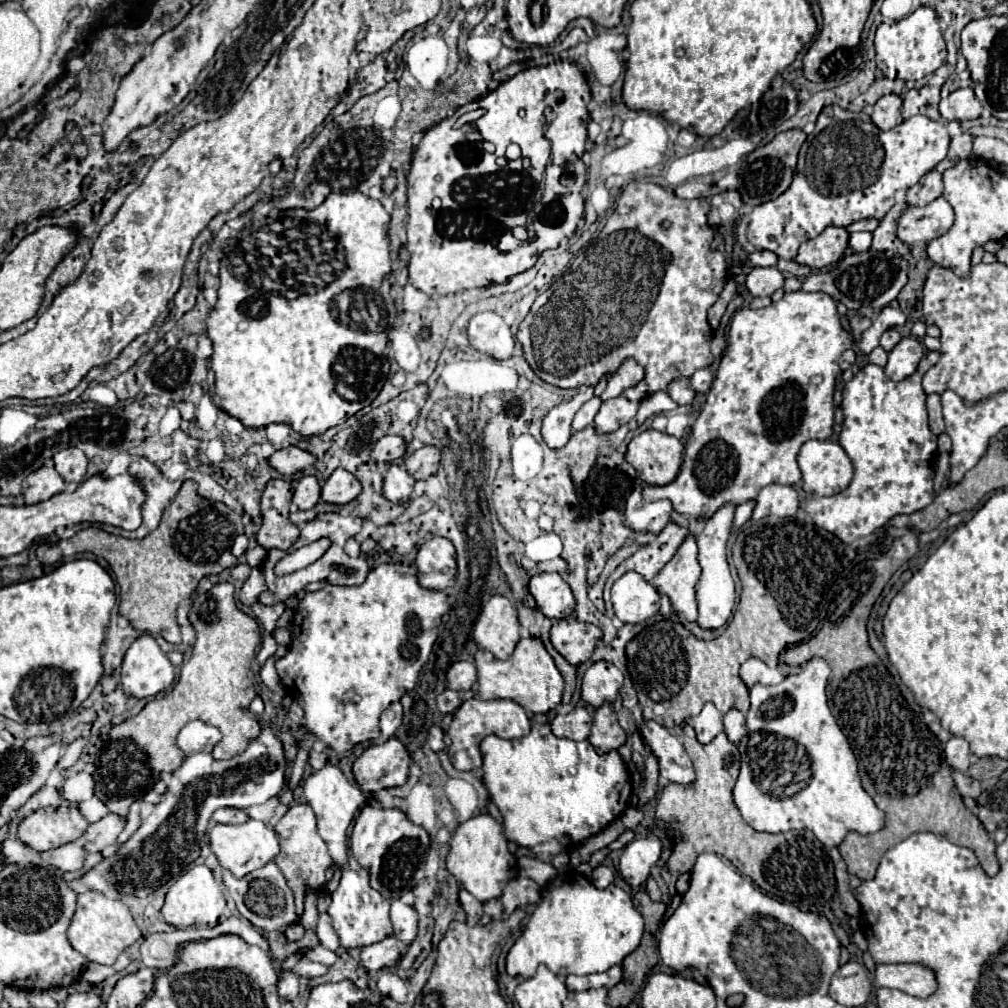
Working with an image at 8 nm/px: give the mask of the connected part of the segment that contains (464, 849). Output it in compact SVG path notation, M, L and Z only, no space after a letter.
M484 813L458 825L450 839L446 867L466 891L470 891L478 901L484 903L488 899L502 895L502 883L508 879L510 859L512 853L508 851L508 841L504 837L502 825L494 817Z

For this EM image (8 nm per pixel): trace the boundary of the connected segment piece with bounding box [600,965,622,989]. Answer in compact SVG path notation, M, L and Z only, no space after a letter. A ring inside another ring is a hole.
M616 965L616 967L608 969L604 975L606 975L606 979L604 979L604 983L600 983L600 985L604 985L604 987L612 989L612 987L614 987L616 983L620 983L620 979L622 979L622 967L620 967L620 965Z

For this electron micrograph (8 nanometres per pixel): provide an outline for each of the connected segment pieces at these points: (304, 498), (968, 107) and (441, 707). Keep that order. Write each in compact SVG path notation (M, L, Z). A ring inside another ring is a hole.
M306 475L296 483L292 503L298 509L312 509L320 501L320 485L314 475Z
M970 87L966 89L956 89L954 93L948 95L948 103L952 107L954 119L966 121L966 119L976 119L982 113L982 105L978 103L974 91Z
M444 689L437 697L436 702L438 711L442 711L442 713L452 713L462 703L460 695L456 691L452 691L452 689Z

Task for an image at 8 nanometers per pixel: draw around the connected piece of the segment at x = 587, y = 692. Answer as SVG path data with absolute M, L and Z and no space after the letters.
M598 661L590 665L584 673L582 699L592 707L600 707L602 703L614 703L622 681L624 675L612 663Z

